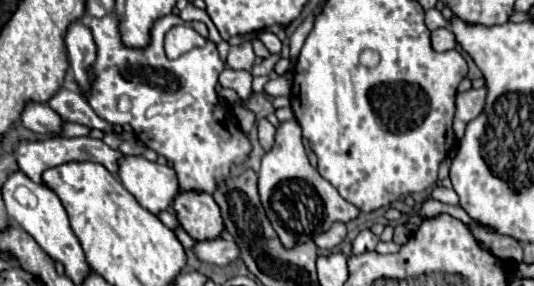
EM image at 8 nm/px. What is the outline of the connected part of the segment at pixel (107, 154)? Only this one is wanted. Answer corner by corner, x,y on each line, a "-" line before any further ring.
49,137
49,139
39,139
39,141
21,141
17,147
17,165
35,183
41,183
41,173
45,169
63,165
65,161
95,161
95,163
101,163
111,173
117,173
117,157
121,157
119,151
115,151
115,149
107,147
103,141
91,139
91,137
73,137
73,139

